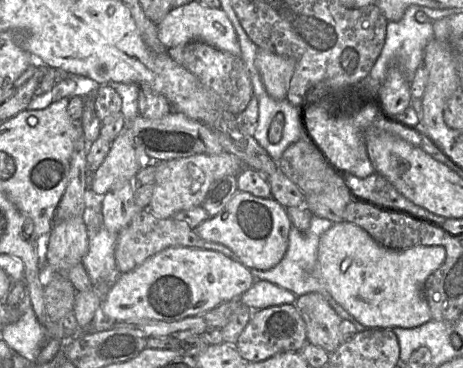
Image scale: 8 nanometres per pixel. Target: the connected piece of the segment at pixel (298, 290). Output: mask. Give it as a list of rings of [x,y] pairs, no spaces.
[[[312,216],[310,226],[304,232],[300,232],[297,228],[291,225],[288,248],[282,260],[272,269],[266,271],[257,269],[248,270],[255,280],[264,280],[273,283],[279,287],[289,290],[297,297],[313,292],[321,294],[343,320],[350,321],[356,327],[358,332],[362,332],[365,331],[367,327],[359,323],[340,304],[338,304],[321,283],[320,268],[317,260],[318,245],[320,237],[331,228],[332,224],[333,223],[327,219]]]

